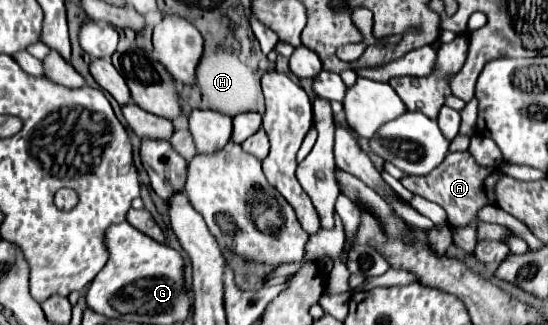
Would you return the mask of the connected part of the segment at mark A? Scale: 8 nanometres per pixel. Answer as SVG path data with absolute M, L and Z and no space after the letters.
M467 151L461 153L449 153L445 157L445 161L431 173L425 177L405 177L401 183L417 193L423 195L429 201L435 201L437 205L441 205L447 215L449 215L449 225L451 227L465 227L469 221L473 221L477 217L477 211L483 205L493 205L495 203L495 185L501 177L501 171L497 169L481 169L473 157Z

